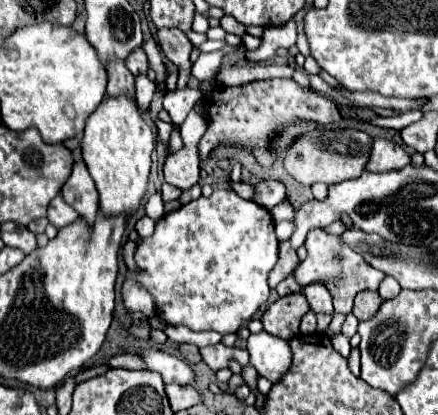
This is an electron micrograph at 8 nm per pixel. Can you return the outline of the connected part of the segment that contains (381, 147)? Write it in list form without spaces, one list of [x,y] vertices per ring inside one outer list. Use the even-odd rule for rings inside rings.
[[[373,137],[367,171],[391,171],[391,169],[401,169],[409,163],[411,157],[403,151],[401,145],[385,137]]]

